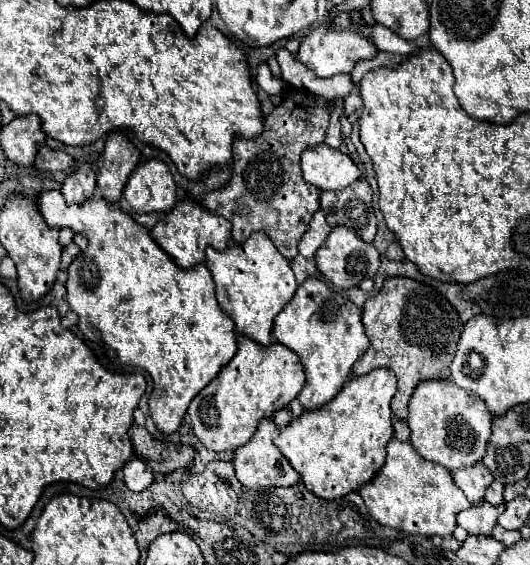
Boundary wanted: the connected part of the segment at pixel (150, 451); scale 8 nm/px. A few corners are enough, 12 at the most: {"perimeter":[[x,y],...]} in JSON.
{"perimeter":[[131,425],[135,455],[155,473],[191,467],[195,451],[161,443],[145,427]]}

